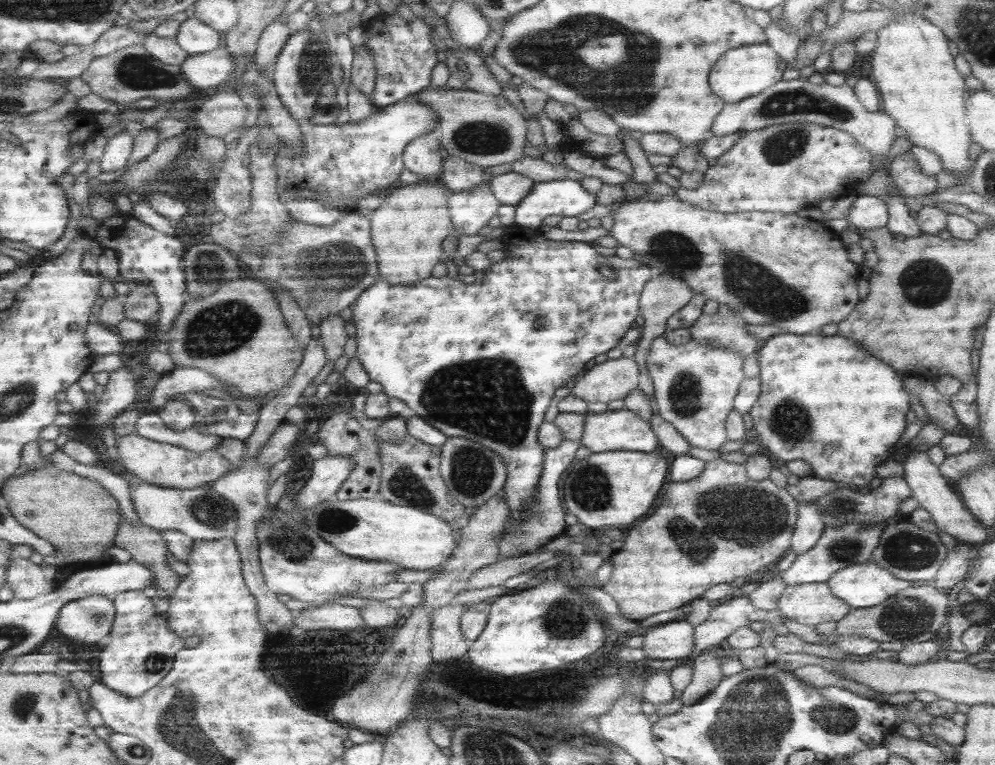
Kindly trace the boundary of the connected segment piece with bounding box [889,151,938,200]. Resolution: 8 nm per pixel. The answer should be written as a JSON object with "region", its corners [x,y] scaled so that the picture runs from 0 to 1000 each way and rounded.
{"region":[[[916,197],[903,201],[894,214],[893,227],[911,256],[928,260],[932,254],[939,254],[943,248],[940,230],[931,230]]]}

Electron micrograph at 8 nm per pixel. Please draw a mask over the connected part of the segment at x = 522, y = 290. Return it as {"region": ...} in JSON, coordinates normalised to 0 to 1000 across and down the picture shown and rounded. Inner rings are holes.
{"region":[[[529,301],[521,305],[521,320],[517,316],[515,327],[508,328],[510,333],[503,342],[497,342],[486,354],[483,367],[470,371],[462,365],[448,362],[432,362],[414,374],[392,371],[384,363],[368,379],[367,384],[360,391],[355,403],[355,418],[360,433],[358,444],[360,458],[358,464],[362,467],[364,476],[372,488],[375,498],[385,502],[387,511],[394,522],[401,520],[408,524],[416,536],[417,541],[426,545],[432,554],[446,563],[451,571],[466,571],[480,578],[491,586],[501,596],[505,597],[510,612],[510,626],[506,639],[509,656],[512,659],[510,685],[523,685],[536,673],[538,638],[545,617],[545,605],[548,586],[542,579],[540,565],[545,552],[547,540],[553,528],[556,528],[557,511],[565,507],[573,497],[579,495],[588,482],[596,475],[599,465],[615,458],[619,451],[624,451],[627,437],[639,426],[639,413],[642,410],[642,390],[647,373],[654,365],[654,350],[644,344],[641,339],[625,339],[617,333],[615,337],[603,333],[594,318],[584,315],[557,315],[548,311],[547,307],[539,308]],[[609,345],[619,353],[618,366],[607,365],[601,354],[601,348]]]}

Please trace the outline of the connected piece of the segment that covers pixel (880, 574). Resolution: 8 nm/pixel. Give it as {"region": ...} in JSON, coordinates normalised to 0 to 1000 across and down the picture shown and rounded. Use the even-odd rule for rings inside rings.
{"region":[[[874,736],[854,737],[834,753],[834,773],[855,796],[876,795],[915,769],[916,761],[904,758],[892,745]]]}

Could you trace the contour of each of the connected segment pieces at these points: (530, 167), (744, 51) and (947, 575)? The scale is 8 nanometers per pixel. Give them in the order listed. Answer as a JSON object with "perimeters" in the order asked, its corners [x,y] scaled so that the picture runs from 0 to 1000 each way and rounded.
{"perimeters":[[[[527,204],[520,210],[515,213],[515,225],[523,227],[538,239],[545,239],[546,237],[557,237],[557,235],[579,235],[583,237],[585,227],[577,225],[567,214],[554,214],[547,210],[545,207],[536,207]]],[[[756,58],[736,63],[730,68],[716,88],[713,102],[715,120],[730,135],[744,135],[746,131],[764,123],[787,106],[791,82],[772,58]]],[[[968,710],[961,711],[960,718],[953,719],[949,736],[945,740],[937,765],[943,770],[956,771],[964,762],[967,762],[971,754],[973,742],[975,742],[975,732],[978,731],[980,715],[969,712]]]]}

